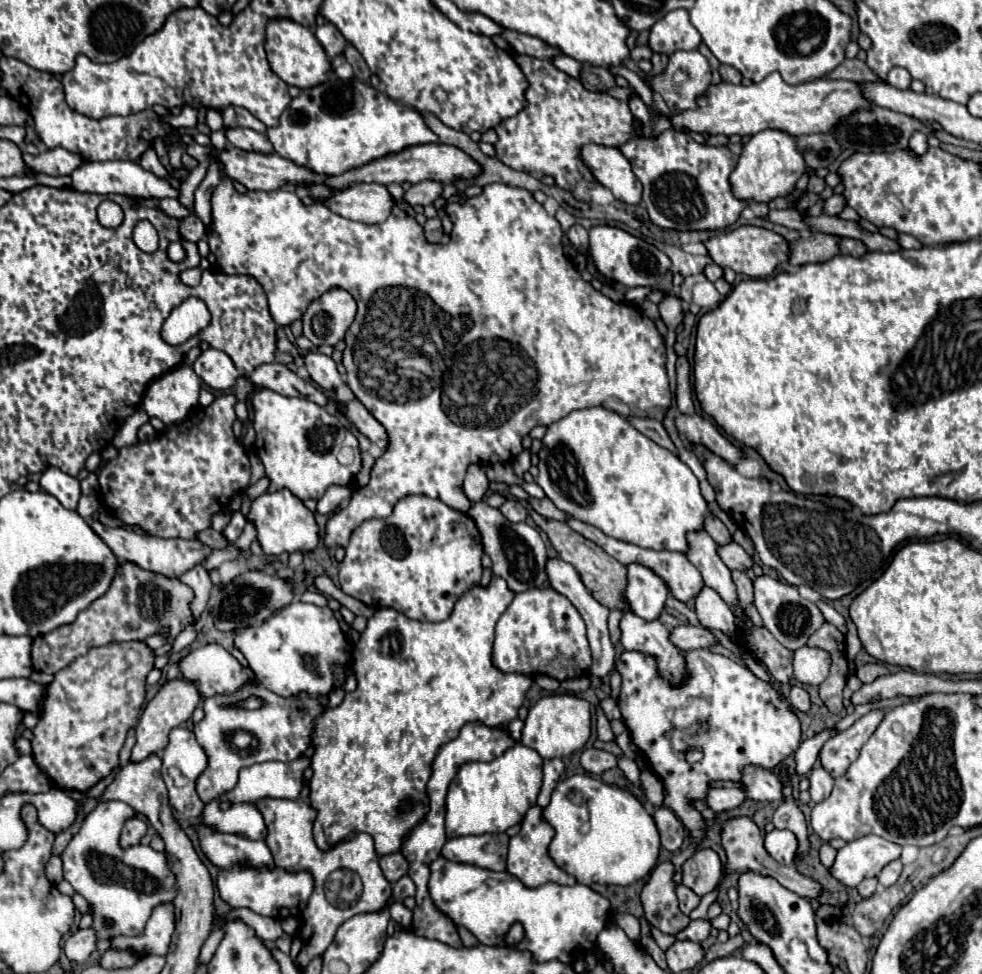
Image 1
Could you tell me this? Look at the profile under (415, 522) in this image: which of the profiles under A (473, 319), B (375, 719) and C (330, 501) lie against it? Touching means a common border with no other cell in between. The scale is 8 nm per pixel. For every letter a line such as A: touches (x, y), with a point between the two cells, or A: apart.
A: touches (394, 508)
B: touches (426, 620)
C: apart

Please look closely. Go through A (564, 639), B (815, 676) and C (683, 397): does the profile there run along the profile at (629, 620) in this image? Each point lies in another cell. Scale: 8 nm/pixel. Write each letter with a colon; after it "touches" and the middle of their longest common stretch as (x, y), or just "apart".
A: apart
B: apart
C: apart

